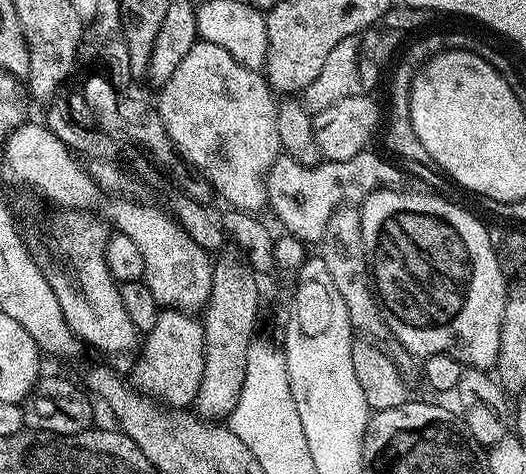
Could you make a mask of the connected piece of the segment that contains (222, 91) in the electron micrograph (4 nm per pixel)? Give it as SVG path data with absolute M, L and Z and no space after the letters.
M196 42L182 57L182 65L174 69L174 77L159 88L158 110L172 138L172 146L183 162L201 171L213 192L220 195L235 210L260 213L268 207L268 170L280 158L282 148L276 124L277 96L260 71L250 71L246 65L234 61L222 45Z

